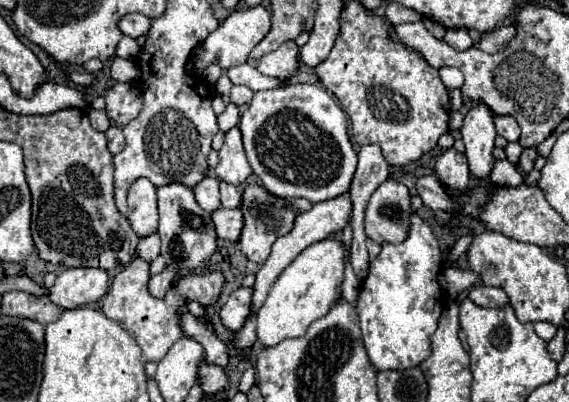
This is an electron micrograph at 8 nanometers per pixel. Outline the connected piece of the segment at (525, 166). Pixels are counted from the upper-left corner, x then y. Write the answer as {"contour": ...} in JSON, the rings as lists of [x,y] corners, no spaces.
{"contour":[[[526,148],[526,150],[522,152],[522,156],[520,156],[518,170],[520,170],[522,174],[528,174],[528,172],[534,168],[534,162],[536,162],[536,158],[538,158],[538,152],[536,152],[536,148]]]}

